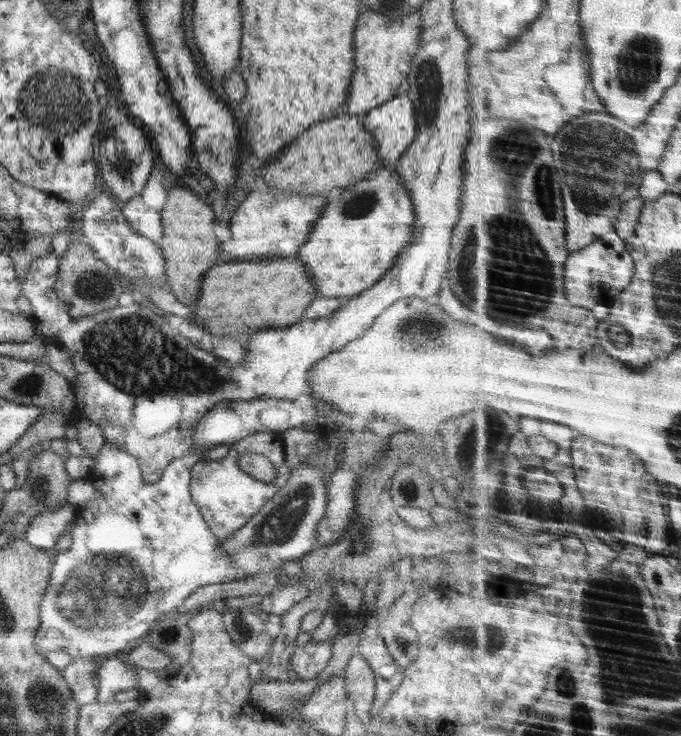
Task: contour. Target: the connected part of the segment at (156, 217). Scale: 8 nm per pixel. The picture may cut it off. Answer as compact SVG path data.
M141 196L131 198L129 202L121 206L126 222L133 231L150 240L160 240L163 235L161 214L156 210L150 210L143 202Z

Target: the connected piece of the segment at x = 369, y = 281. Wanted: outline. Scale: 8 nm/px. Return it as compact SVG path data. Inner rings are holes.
M378 168L368 178L328 197L308 240L299 246L297 258L310 272L320 297L353 297L378 282L394 264L400 249L409 245L414 219L409 190L392 168Z

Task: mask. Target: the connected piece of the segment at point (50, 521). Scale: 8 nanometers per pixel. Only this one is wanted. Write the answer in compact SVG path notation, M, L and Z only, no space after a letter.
M66 500L58 510L34 516L23 536L25 542L39 551L52 551L62 538L66 524L76 518L76 511L69 500Z

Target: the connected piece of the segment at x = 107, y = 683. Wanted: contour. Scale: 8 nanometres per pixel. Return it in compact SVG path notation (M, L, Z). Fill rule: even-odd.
M116 655L100 659L98 668L100 683L96 699L102 703L112 700L116 692L134 689L139 685L135 670L129 664L125 664Z

